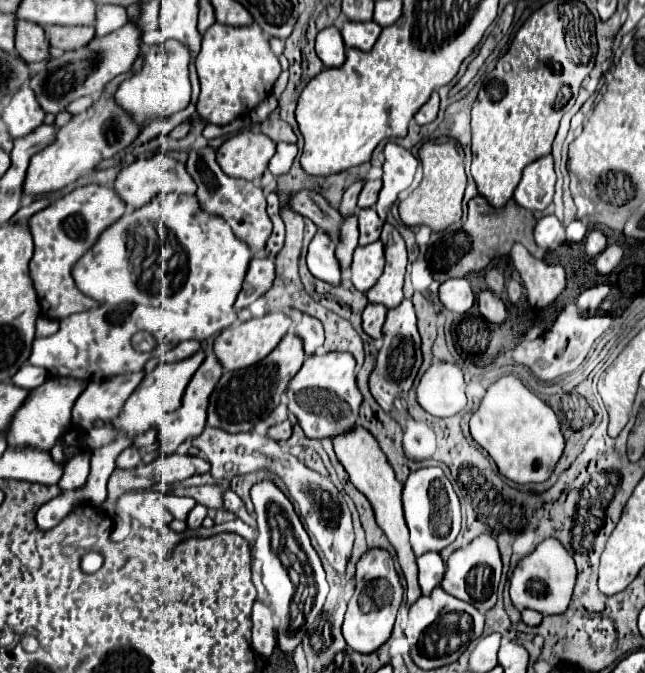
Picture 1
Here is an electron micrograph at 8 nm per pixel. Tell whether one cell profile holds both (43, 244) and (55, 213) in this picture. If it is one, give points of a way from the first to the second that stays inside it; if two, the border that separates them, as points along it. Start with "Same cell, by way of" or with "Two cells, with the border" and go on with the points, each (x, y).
Same cell, by way of (50, 229)

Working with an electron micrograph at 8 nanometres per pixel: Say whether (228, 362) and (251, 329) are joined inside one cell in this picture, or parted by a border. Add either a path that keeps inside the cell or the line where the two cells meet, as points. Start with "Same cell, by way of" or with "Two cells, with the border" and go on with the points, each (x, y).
Same cell, by way of (243, 347)

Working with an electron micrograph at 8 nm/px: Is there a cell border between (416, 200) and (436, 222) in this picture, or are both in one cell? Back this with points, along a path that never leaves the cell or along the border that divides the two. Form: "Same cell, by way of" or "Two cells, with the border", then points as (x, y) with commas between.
Same cell, by way of (422, 206)

